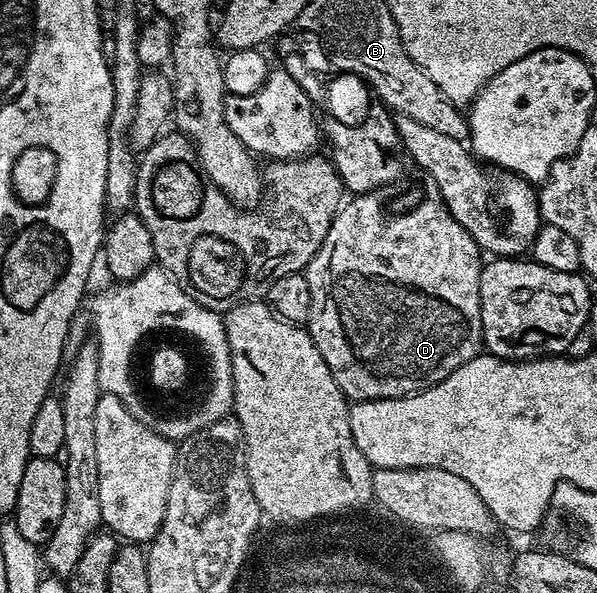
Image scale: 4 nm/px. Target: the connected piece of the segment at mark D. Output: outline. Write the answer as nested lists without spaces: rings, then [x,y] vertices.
[[[428,184],[416,186],[408,190],[396,202],[396,214],[400,219],[392,222],[392,206],[388,202],[380,202],[380,194],[357,194],[349,197],[336,213],[336,219],[330,224],[330,232],[326,232],[326,240],[318,248],[318,252],[308,261],[306,277],[310,284],[310,316],[306,323],[309,336],[314,340],[318,352],[322,352],[322,360],[326,360],[326,368],[340,385],[345,398],[352,402],[366,400],[386,400],[387,398],[409,398],[420,390],[430,388],[450,372],[462,368],[470,360],[474,360],[481,353],[484,345],[484,329],[482,328],[482,308],[480,307],[480,268],[482,265],[482,251],[480,245],[450,216],[438,188]]]

